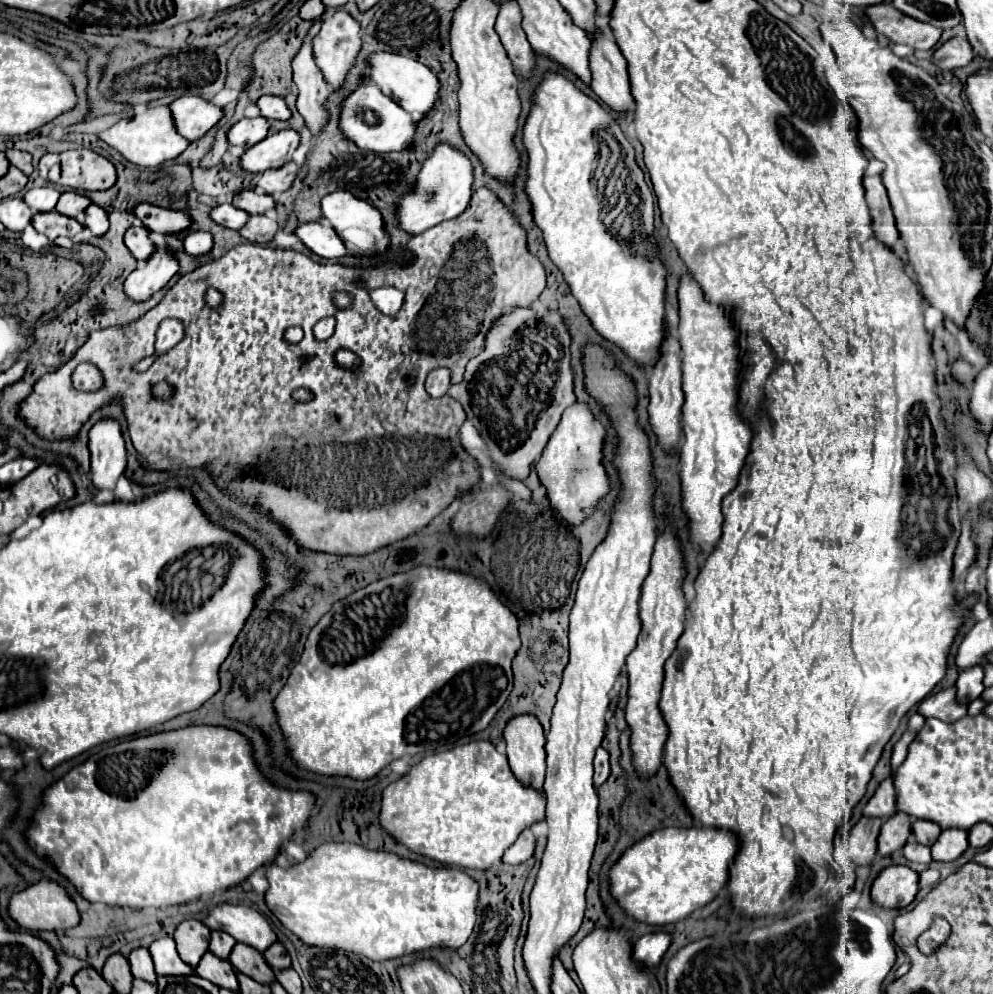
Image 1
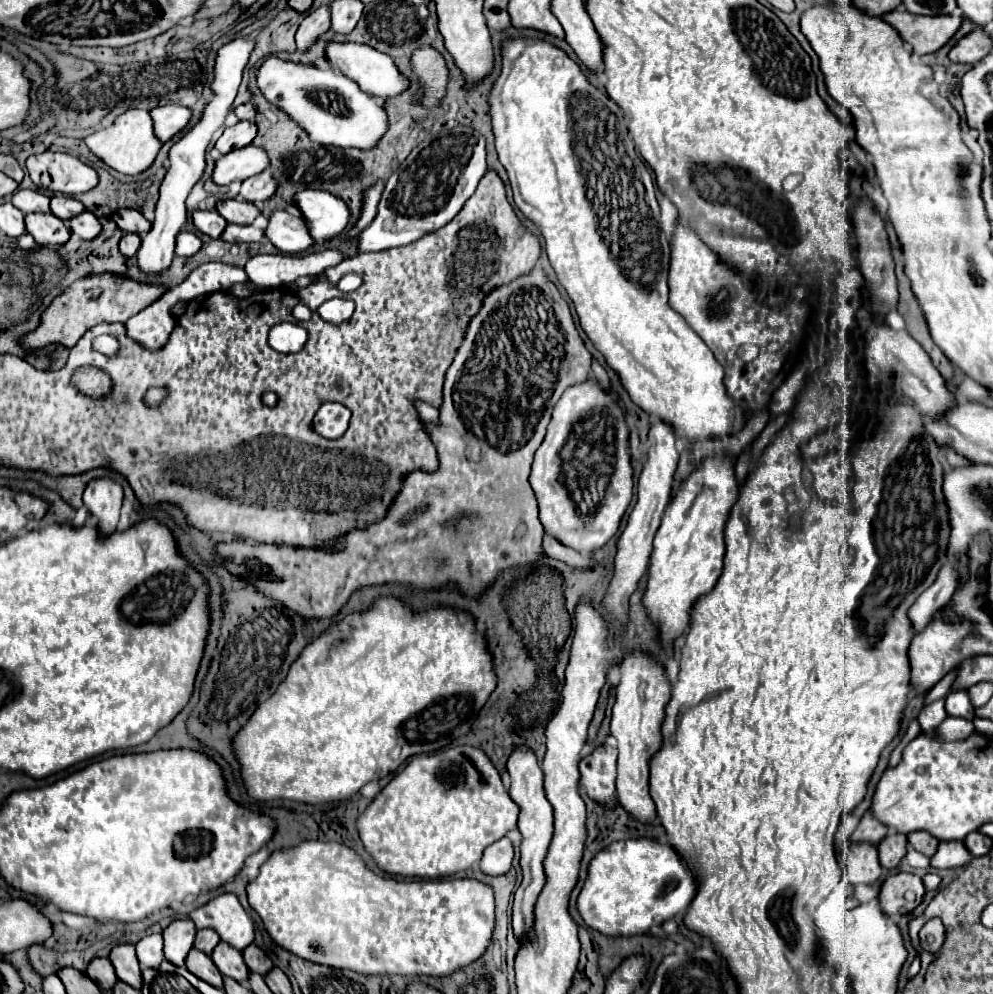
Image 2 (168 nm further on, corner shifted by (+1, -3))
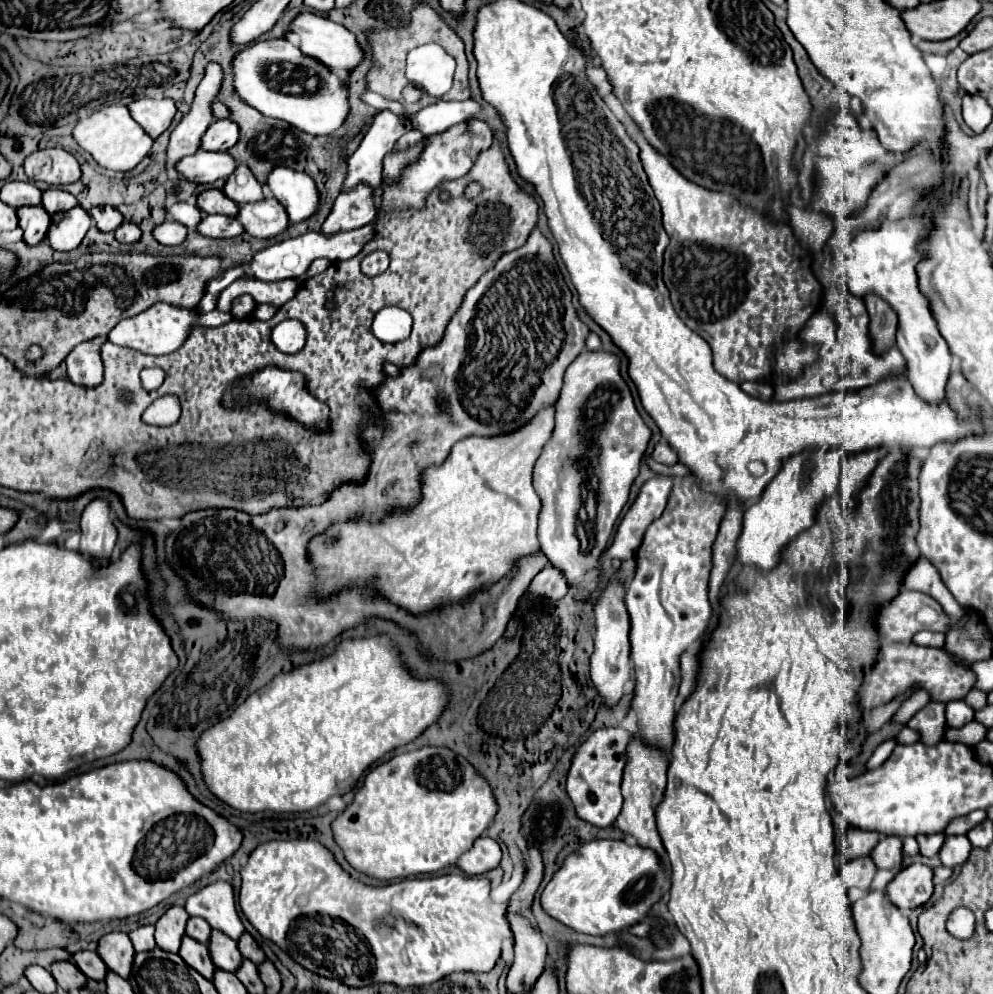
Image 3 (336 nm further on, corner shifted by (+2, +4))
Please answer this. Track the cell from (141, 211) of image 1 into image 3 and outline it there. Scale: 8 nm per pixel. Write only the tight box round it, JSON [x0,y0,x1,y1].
[90,206,122,232]

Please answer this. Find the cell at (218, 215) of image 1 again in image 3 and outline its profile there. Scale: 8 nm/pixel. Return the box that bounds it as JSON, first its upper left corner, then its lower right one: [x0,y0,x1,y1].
[166,202,202,230]

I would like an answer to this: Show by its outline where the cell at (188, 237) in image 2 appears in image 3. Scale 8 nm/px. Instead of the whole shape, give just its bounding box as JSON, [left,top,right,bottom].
[152,218,188,246]

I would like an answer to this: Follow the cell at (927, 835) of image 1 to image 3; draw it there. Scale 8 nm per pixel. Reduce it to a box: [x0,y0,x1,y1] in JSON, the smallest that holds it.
[916,834,946,858]

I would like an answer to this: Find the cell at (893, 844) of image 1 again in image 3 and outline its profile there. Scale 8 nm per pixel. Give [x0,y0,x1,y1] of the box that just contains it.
[870,836,902,872]

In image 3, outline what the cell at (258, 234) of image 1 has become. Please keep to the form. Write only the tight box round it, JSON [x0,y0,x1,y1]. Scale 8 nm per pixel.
[194,214,244,238]

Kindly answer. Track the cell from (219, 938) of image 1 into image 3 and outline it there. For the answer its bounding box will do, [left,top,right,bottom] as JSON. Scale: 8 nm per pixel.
[186,918,210,944]

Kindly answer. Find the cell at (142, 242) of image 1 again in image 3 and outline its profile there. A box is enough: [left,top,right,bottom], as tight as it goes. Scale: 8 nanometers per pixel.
[114,222,140,244]

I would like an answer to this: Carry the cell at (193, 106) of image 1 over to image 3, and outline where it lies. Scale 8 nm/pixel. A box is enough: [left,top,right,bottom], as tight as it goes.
[128,98,176,138]

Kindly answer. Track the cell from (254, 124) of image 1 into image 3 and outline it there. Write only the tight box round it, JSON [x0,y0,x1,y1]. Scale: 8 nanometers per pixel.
[202,120,238,152]

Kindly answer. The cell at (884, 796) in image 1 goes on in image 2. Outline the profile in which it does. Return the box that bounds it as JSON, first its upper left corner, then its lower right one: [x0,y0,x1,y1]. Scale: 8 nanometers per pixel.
[853,811,889,843]

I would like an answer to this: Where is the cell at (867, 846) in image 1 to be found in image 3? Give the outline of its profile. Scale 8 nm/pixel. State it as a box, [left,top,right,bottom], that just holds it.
[840,856,876,890]

